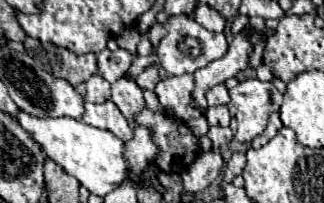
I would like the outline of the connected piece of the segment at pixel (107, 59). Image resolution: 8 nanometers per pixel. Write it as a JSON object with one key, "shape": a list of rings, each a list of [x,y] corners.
{"shape":[[[104,49],[104,51],[98,53],[96,75],[104,77],[108,83],[114,83],[116,79],[126,75],[126,71],[130,69],[130,63],[132,63],[132,55],[128,51],[124,51],[124,49],[120,49],[120,51]]]}

